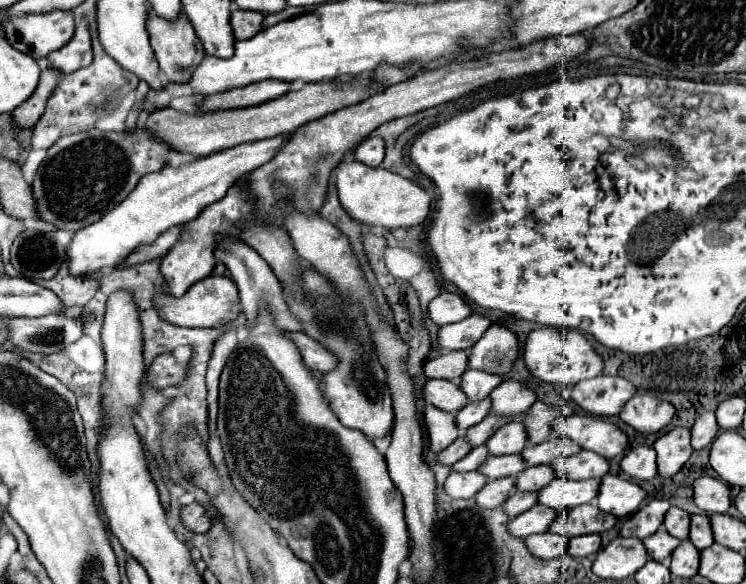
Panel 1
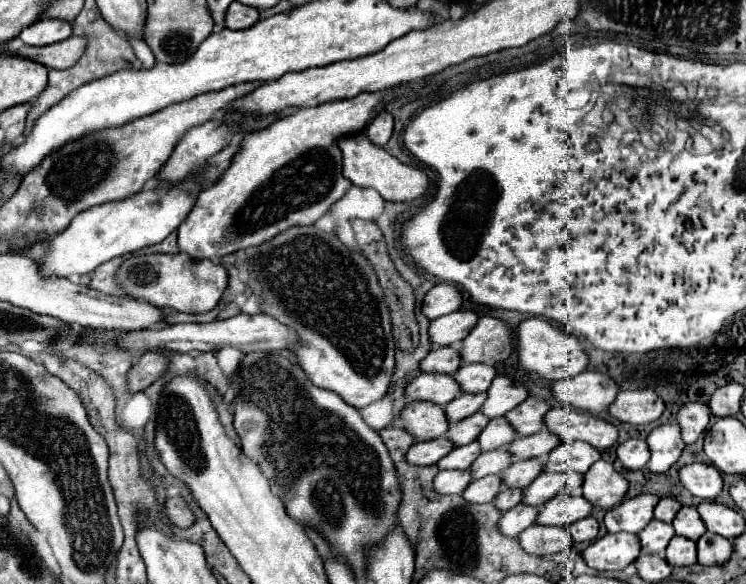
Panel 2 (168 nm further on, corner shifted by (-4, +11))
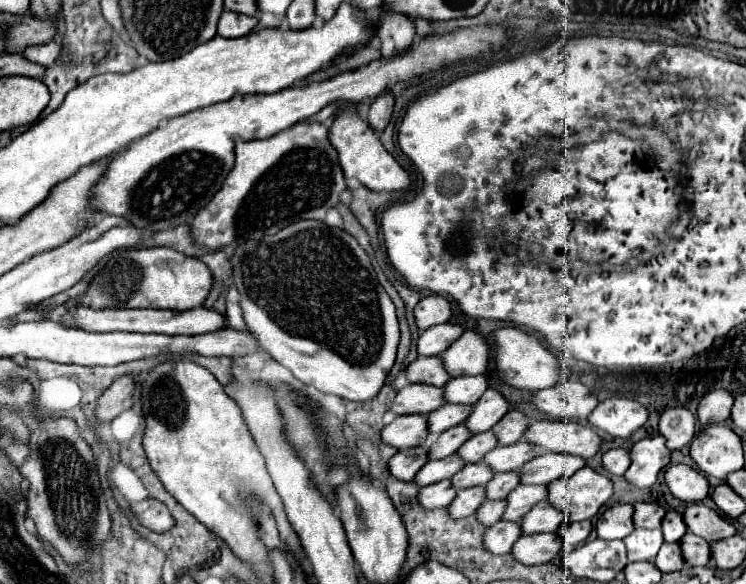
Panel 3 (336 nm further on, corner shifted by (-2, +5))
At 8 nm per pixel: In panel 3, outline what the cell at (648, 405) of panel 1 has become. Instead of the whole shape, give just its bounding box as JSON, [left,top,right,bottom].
[587,397,649,437]

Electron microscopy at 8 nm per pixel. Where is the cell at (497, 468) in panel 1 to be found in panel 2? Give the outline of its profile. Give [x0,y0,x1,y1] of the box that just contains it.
[469,449,513,479]

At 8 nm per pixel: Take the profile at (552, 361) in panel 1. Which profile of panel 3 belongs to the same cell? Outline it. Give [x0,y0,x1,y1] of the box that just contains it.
[491,327,559,391]

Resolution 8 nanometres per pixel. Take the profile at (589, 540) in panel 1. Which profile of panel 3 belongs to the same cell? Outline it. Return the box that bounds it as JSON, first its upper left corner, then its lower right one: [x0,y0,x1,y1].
[557,521,591,545]

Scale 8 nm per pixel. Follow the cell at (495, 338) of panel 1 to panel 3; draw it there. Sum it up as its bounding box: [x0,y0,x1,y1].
[441,331,489,377]

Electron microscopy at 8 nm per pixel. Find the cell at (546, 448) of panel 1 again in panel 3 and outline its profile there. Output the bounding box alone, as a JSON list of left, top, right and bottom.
[483,441,541,473]

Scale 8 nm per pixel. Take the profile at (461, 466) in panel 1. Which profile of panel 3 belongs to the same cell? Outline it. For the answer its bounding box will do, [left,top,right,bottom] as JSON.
[415,455,465,487]

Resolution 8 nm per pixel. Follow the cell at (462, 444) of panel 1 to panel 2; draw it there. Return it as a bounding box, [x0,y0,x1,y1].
[407,437,455,465]

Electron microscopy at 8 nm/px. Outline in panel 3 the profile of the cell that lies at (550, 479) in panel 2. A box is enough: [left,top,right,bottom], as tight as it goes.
[503,485,547,523]

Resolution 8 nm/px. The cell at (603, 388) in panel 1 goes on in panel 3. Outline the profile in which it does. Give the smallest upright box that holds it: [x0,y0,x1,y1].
[531,381,597,419]

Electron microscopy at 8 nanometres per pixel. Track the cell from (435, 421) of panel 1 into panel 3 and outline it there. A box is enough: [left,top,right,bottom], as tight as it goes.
[381,415,427,449]

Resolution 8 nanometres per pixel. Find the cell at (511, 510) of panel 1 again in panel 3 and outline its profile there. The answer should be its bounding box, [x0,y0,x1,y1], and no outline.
[477,501,505,527]

